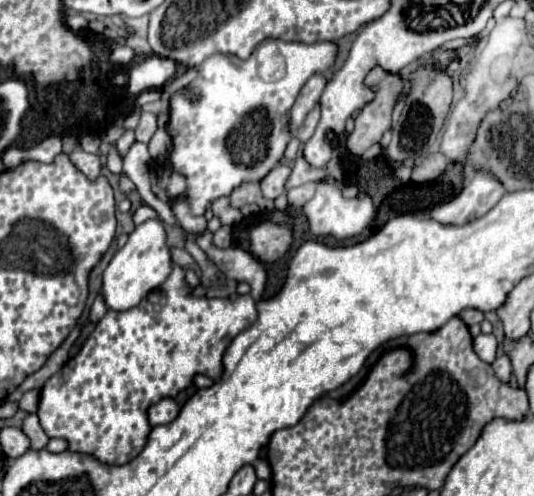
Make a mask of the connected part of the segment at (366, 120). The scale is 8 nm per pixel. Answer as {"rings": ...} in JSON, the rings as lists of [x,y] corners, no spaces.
{"rings":[[[374,67],[374,71],[366,75],[366,83],[374,87],[376,95],[370,103],[366,103],[366,107],[362,107],[356,117],[356,127],[346,139],[346,149],[358,157],[382,139],[382,133],[390,127],[390,117],[400,91],[404,89],[404,79],[400,73],[386,75],[382,67]]]}

